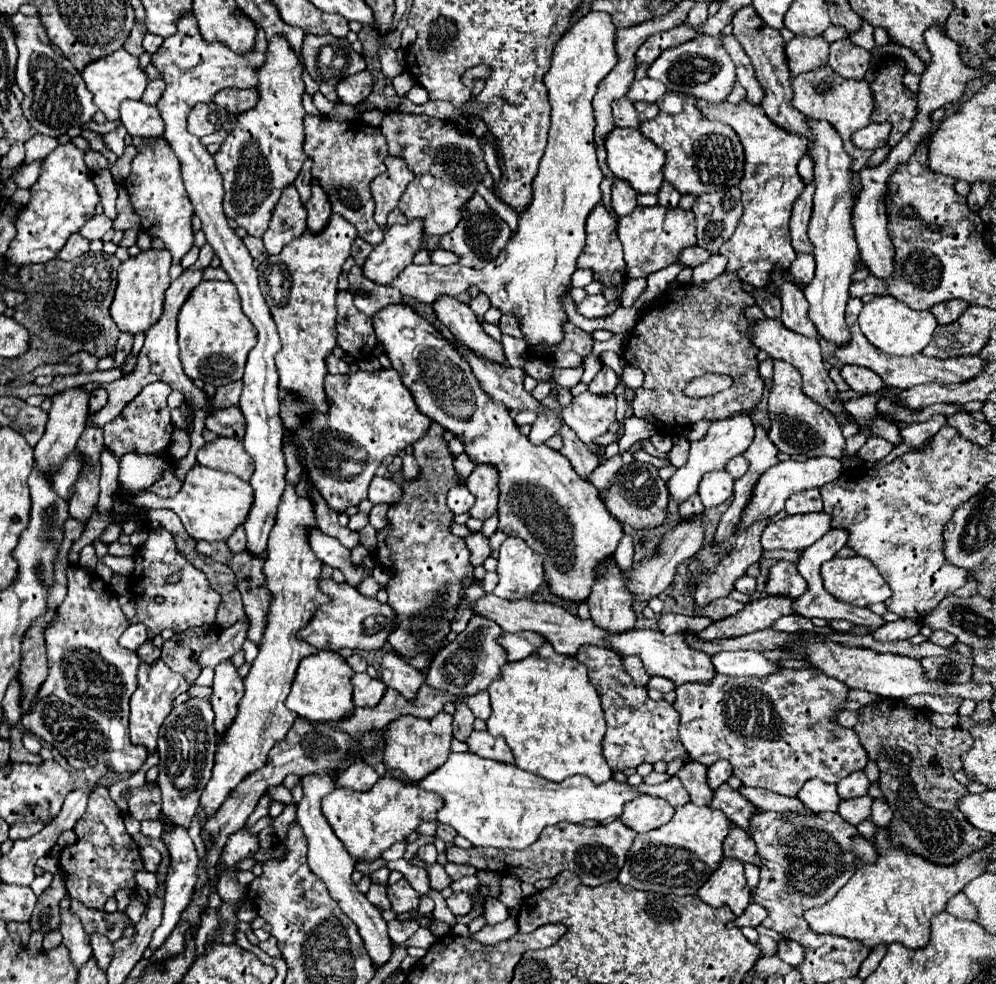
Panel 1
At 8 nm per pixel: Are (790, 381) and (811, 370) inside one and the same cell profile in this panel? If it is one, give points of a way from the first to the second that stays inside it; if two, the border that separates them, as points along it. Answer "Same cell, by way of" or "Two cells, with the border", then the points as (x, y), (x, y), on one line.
Two cells, with the border (774, 361), (783, 360), (792, 364), (795, 371), (798, 371), (802, 377), (802, 392), (815, 403), (821, 404), (827, 411), (830, 411), (841, 427)

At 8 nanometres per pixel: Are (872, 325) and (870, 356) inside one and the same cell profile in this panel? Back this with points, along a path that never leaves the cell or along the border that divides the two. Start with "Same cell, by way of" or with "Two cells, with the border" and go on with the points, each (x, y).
Two cells, with the border (864, 304), (857, 321), (862, 334), (866, 336), (871, 347), (876, 347), (879, 351), (898, 356), (915, 356), (923, 353)

